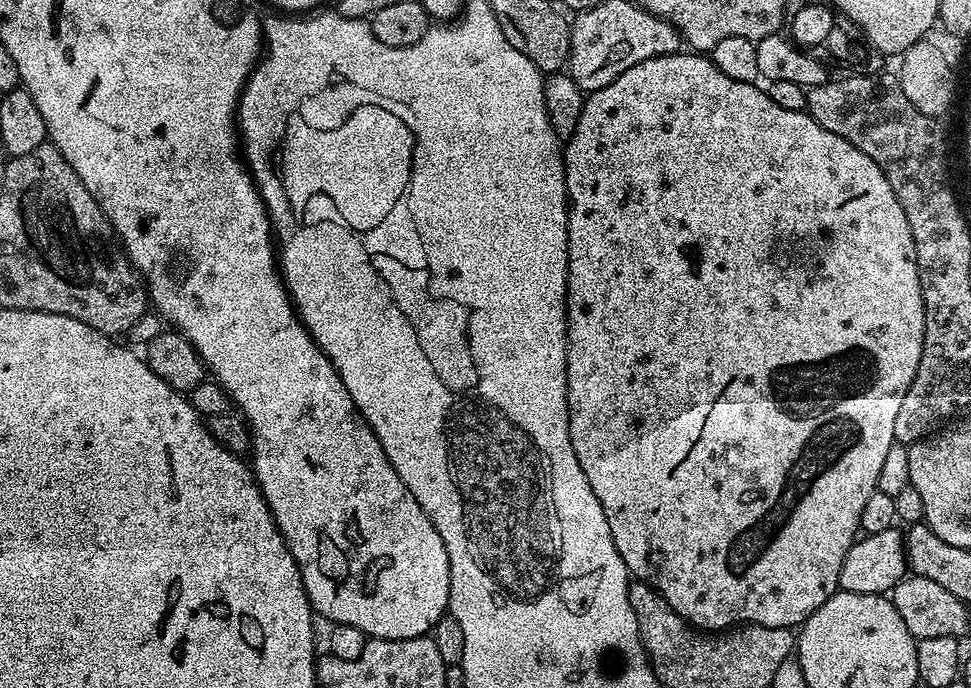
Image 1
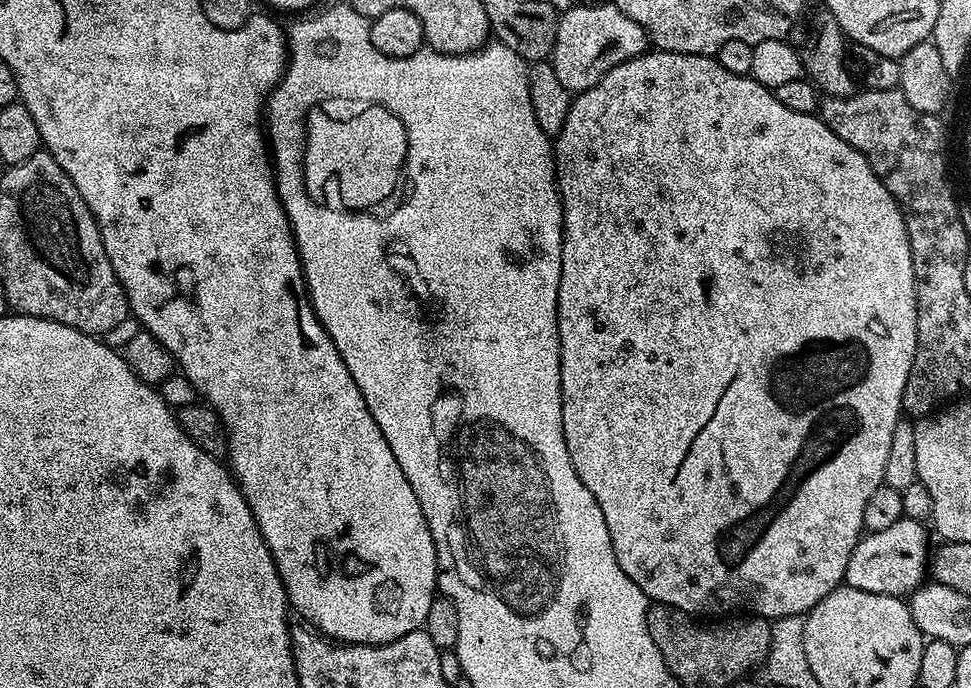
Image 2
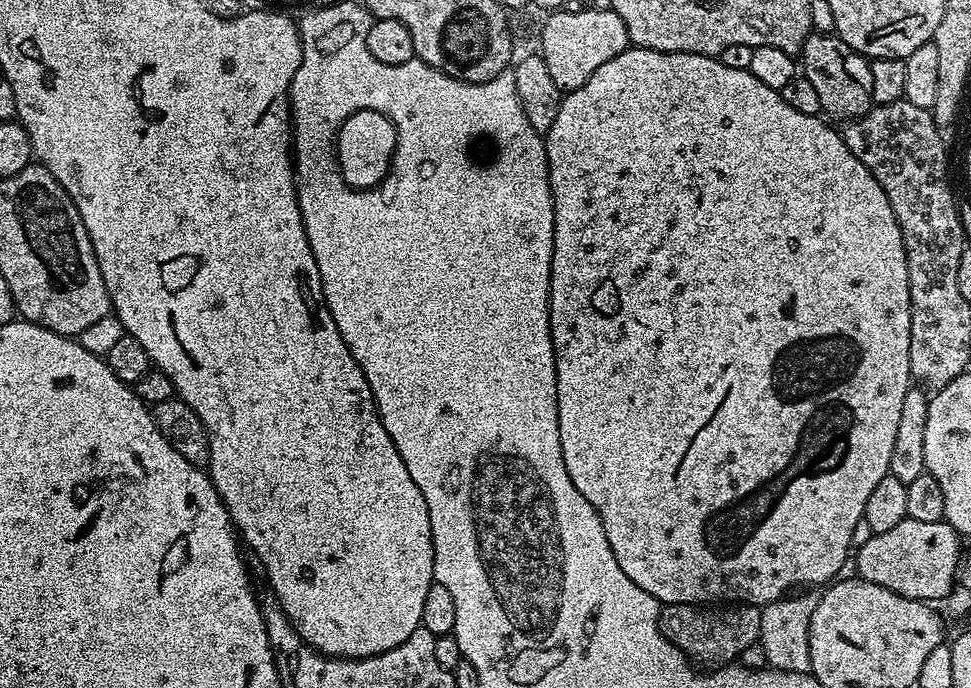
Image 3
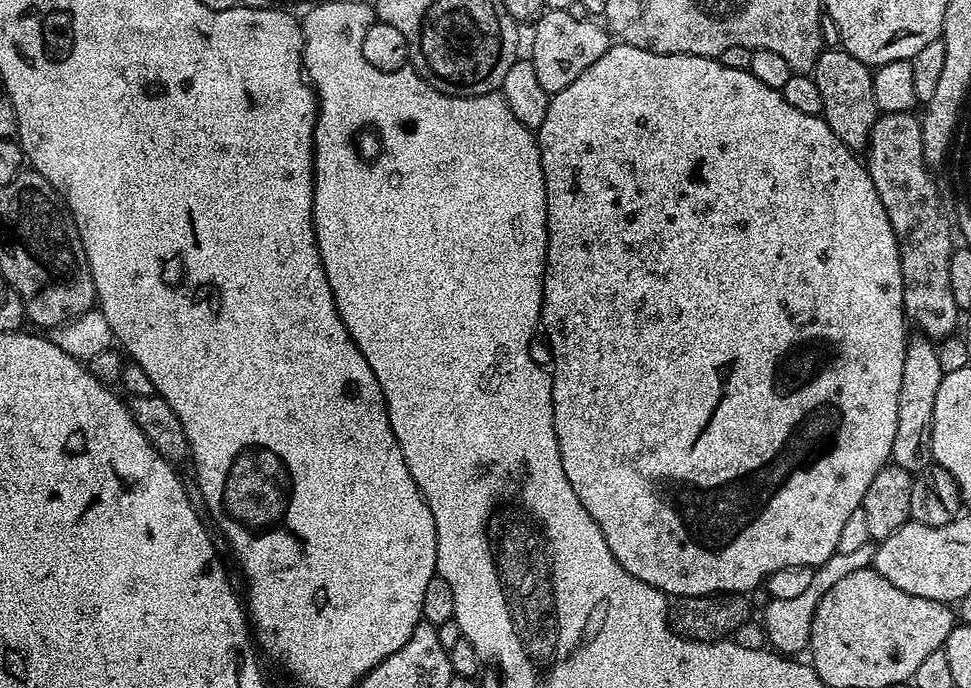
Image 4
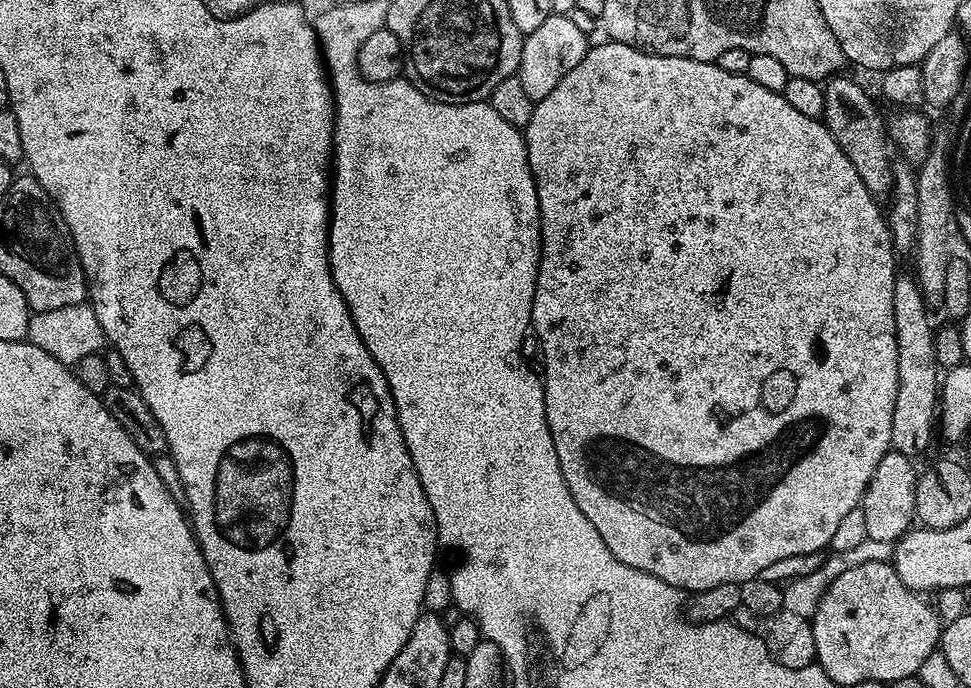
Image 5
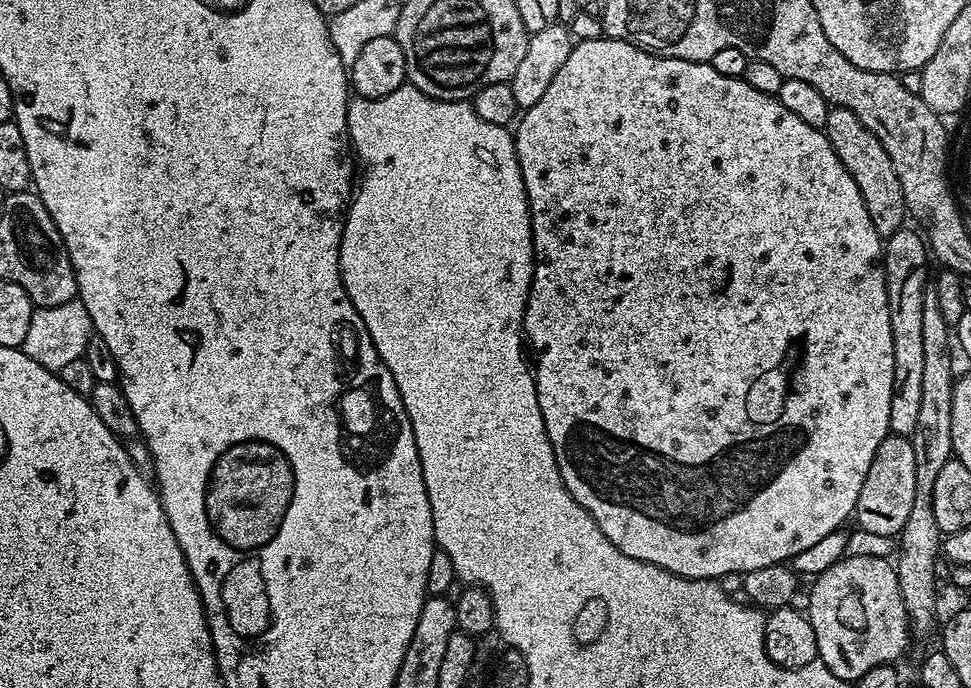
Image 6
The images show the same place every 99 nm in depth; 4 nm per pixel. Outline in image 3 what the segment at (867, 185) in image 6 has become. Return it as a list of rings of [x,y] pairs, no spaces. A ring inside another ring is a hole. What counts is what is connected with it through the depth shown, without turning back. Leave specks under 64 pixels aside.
[[[816,30],[806,38],[804,47],[798,53],[802,74],[813,84],[814,90],[818,93],[825,117],[833,116],[833,118],[828,118],[833,121],[840,120],[839,122],[857,120],[858,117],[864,116],[874,107],[872,79],[870,78],[872,65],[869,57],[846,46],[846,42],[841,36],[837,36],[831,31],[828,32]]]

